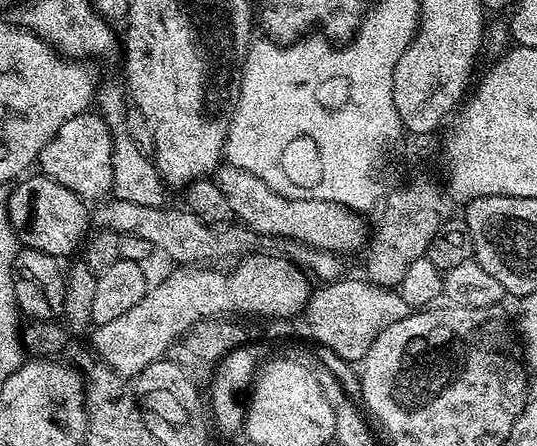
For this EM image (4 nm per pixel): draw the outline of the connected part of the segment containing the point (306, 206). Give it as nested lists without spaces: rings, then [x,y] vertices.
[[[222,165],[216,171],[215,181],[223,196],[227,196],[230,215],[258,236],[270,234],[273,238],[294,238],[294,243],[311,246],[315,250],[331,250],[337,256],[341,256],[344,250],[366,245],[365,222],[361,219],[364,217],[358,211],[334,202],[284,198],[271,189],[259,188],[253,174],[238,166]]]

